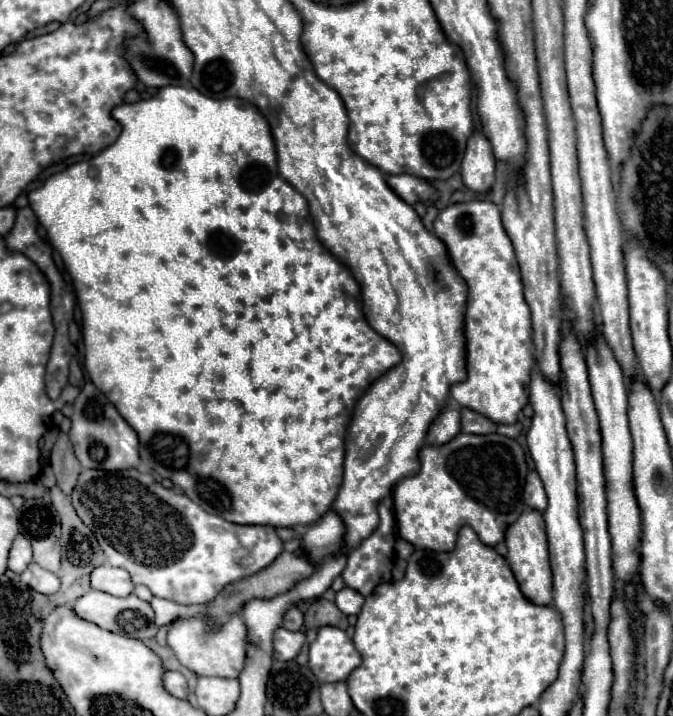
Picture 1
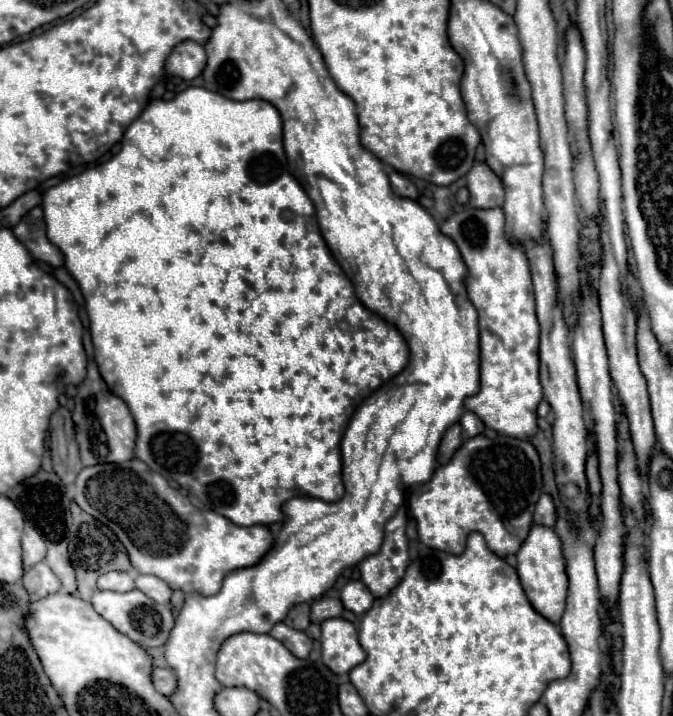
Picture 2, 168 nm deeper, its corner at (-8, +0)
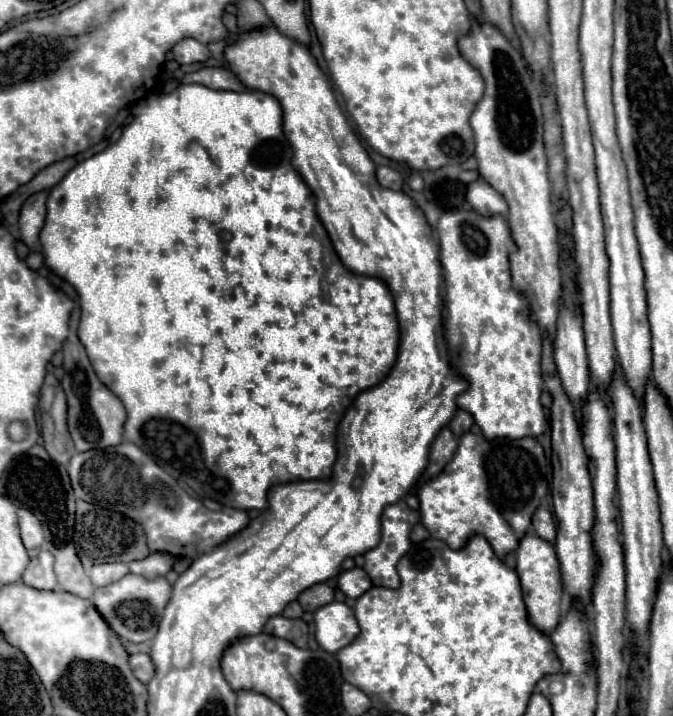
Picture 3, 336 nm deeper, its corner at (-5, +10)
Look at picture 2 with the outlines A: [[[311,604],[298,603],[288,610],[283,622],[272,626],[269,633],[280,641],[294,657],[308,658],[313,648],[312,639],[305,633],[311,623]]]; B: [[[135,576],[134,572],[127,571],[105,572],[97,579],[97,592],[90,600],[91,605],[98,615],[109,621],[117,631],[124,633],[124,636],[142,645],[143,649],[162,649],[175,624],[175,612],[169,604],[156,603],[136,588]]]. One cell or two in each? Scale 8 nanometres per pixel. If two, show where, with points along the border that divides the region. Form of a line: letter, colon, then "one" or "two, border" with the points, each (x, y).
A: two, border (283, 623), (297, 630), (305, 631)
B: two, border (135, 588), (123, 592), (109, 589), (97, 590)

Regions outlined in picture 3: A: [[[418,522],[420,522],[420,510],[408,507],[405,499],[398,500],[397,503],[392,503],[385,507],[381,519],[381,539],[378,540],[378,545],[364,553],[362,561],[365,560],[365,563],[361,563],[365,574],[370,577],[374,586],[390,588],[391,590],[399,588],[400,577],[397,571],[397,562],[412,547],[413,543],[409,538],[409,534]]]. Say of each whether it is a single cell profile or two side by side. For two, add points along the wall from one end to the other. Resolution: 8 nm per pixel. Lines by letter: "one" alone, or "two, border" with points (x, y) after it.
A: one

